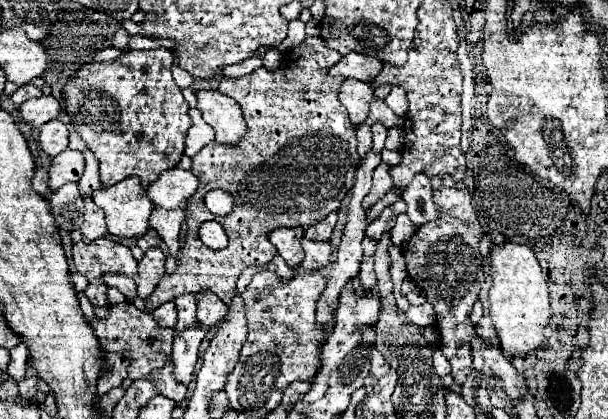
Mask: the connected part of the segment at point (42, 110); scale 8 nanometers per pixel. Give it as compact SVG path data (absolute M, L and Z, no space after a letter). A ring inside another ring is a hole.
M40 96L20 106L22 118L34 128L40 128L48 120L58 118L58 112L60 112L60 102L54 96Z

